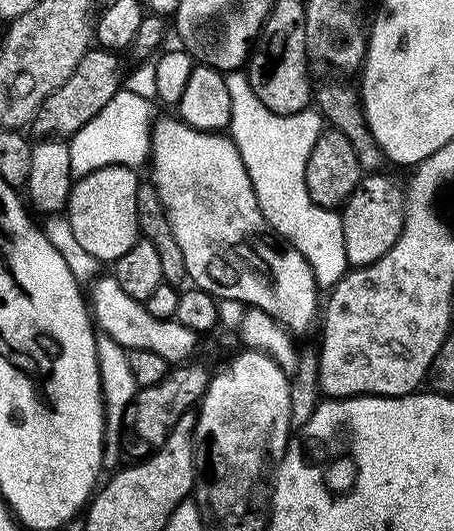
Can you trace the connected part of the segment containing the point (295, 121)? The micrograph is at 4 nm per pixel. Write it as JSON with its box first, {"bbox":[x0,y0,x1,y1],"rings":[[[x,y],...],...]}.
{"bbox":[227,73,349,287],"rings":[[[228,73],[227,83],[231,105],[229,137],[249,172],[251,187],[265,220],[284,242],[301,252],[311,266],[316,287],[336,286],[349,269],[343,219],[336,211],[316,204],[311,198],[305,176],[309,152],[313,152],[313,144],[325,128],[323,115],[315,108],[296,114],[269,112],[269,108],[257,100],[246,73]]]}

